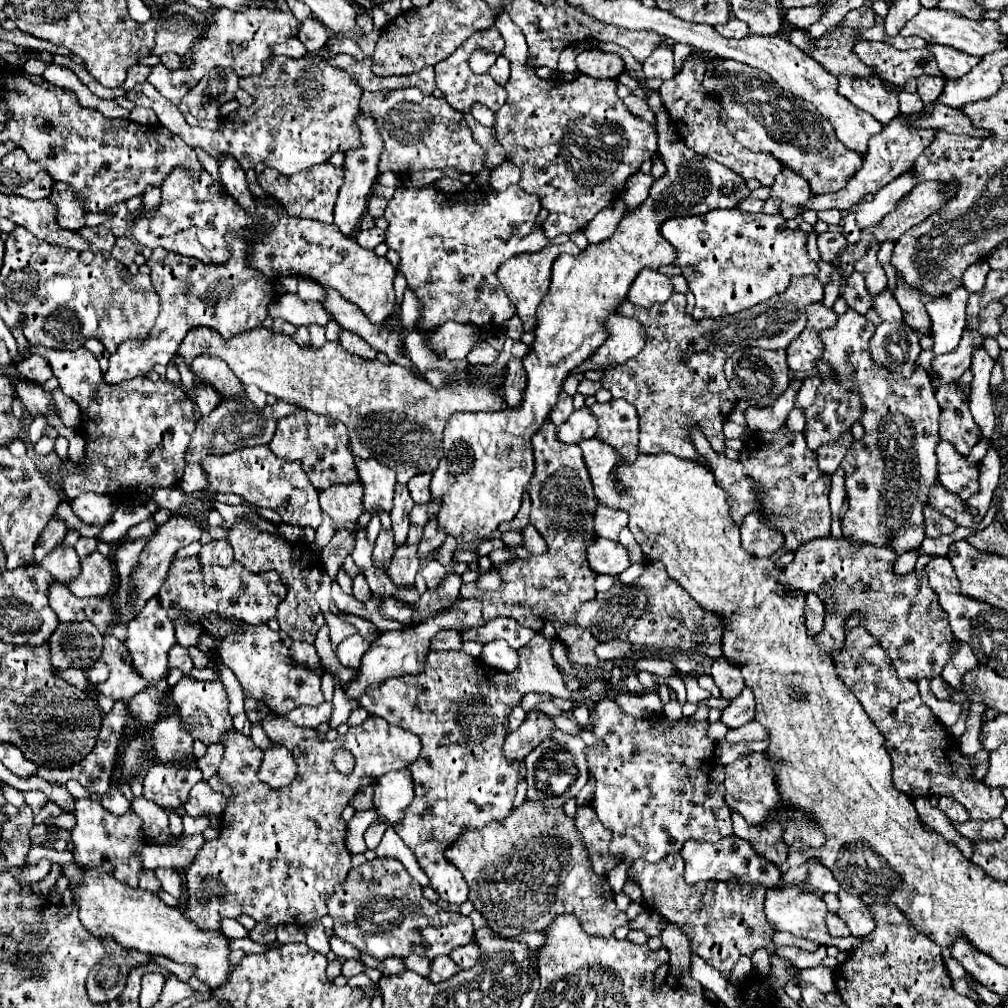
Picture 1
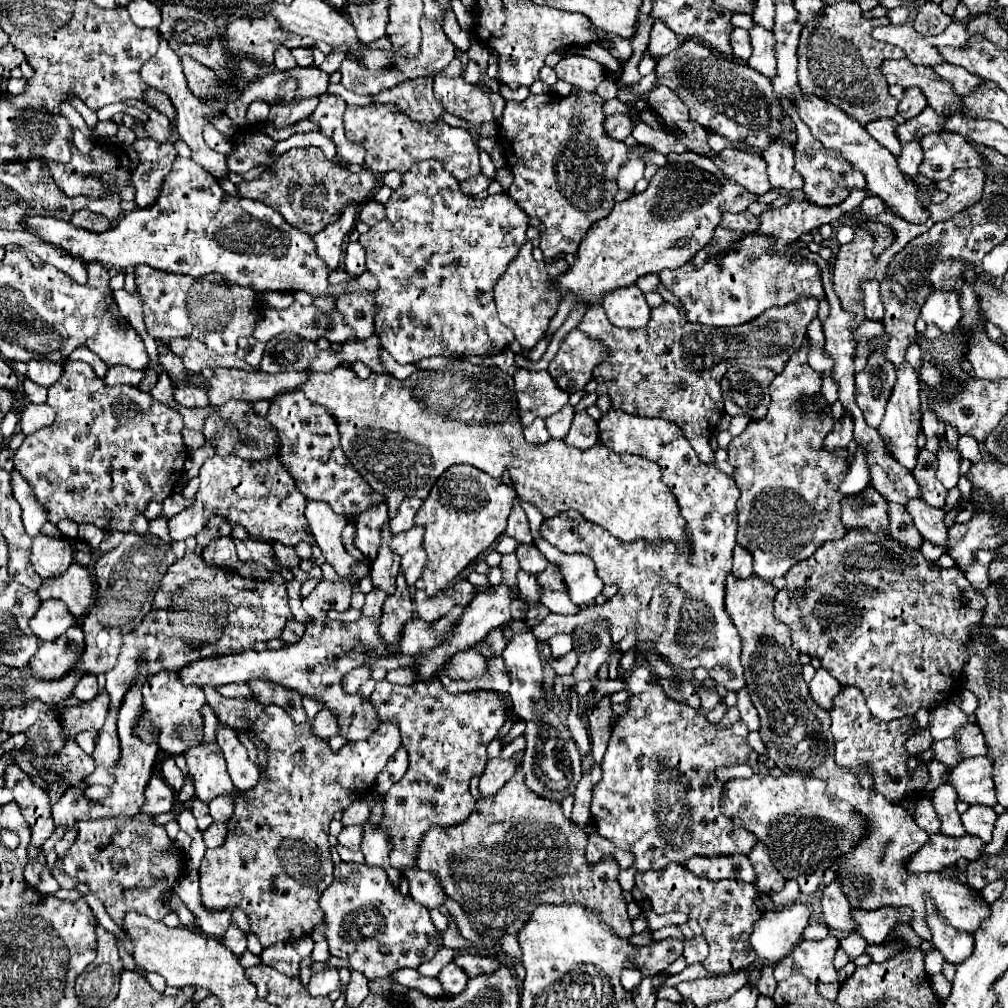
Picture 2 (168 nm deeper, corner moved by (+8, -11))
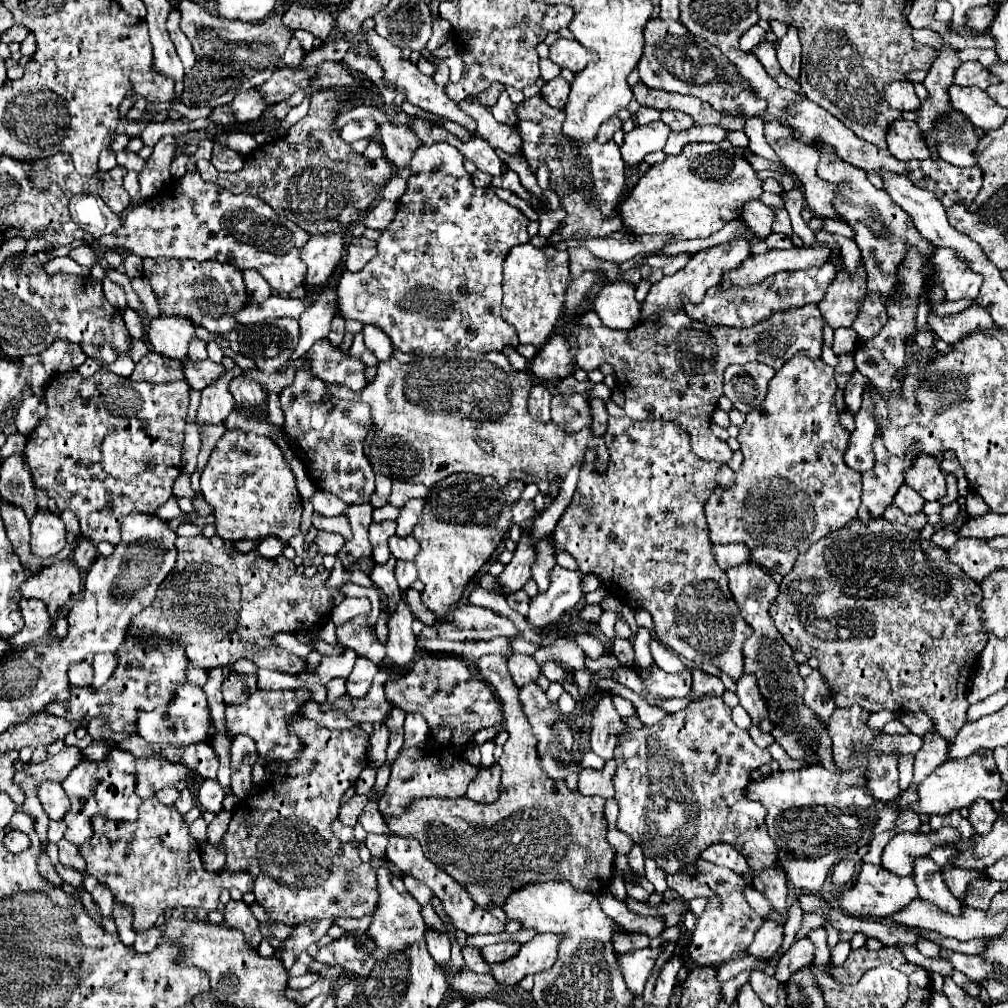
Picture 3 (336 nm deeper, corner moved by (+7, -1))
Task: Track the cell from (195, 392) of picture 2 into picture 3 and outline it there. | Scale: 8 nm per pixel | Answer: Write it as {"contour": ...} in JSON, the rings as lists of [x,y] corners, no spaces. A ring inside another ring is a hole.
{"contour":[[[151,350],[135,364],[133,374],[129,376],[129,380],[139,382],[151,382],[151,384],[163,384],[163,382],[171,382],[171,380],[185,380],[185,376],[181,374],[181,362],[173,360],[173,358],[161,358],[161,354],[153,354]]]}

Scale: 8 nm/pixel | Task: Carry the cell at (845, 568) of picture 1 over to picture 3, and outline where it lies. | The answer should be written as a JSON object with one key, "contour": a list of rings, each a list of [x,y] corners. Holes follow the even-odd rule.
{"contour":[[[873,518],[873,522],[853,520],[841,530],[835,530],[833,534],[817,540],[805,554],[801,554],[801,558],[797,558],[797,566],[793,566],[793,570],[783,578],[779,594],[769,608],[769,616],[773,618],[773,624],[781,632],[783,640],[793,650],[801,650],[805,656],[815,656],[819,660],[817,670],[829,684],[837,708],[849,708],[853,704],[859,704],[867,712],[879,712],[879,710],[927,712],[937,732],[945,740],[949,740],[965,724],[965,712],[969,708],[967,702],[969,674],[973,676],[973,666],[977,666],[977,658],[987,644],[985,634],[981,634],[981,610],[979,610],[981,598],[983,598],[981,586],[977,586],[977,582],[973,582],[957,564],[953,564],[947,552],[939,548],[935,542],[921,538],[917,530],[911,530],[903,524],[891,524],[885,518]]]}

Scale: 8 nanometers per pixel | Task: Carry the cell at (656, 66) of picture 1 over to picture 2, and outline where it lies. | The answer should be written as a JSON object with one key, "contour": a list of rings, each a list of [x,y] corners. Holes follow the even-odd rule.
{"contour":[[[658,20],[654,22],[652,30],[650,30],[650,42],[648,42],[648,52],[654,60],[670,54],[676,46],[678,46],[678,38],[676,34],[666,26],[666,24],[660,24]]]}

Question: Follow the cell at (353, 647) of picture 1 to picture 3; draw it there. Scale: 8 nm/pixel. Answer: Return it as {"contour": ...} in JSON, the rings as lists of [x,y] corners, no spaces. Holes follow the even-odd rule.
{"contour":[[[357,658],[353,672],[347,680],[347,694],[351,698],[363,698],[367,694],[367,690],[371,688],[371,680],[377,672],[379,672],[379,668],[373,662],[369,662],[367,658]]]}

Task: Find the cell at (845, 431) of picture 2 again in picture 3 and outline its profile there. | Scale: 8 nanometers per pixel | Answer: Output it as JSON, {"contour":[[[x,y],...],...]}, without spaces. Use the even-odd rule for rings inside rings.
{"contour":[[[855,372],[847,386],[845,386],[845,404],[847,404],[847,410],[849,412],[857,412],[861,408],[861,402],[863,402],[863,392],[871,386],[869,378],[865,378],[861,372]]]}

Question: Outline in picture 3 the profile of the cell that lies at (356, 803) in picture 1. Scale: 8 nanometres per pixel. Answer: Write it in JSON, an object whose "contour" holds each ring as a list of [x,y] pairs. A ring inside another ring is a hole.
{"contour":[[[355,794],[349,802],[345,802],[345,804],[341,806],[341,810],[339,810],[339,820],[341,820],[343,824],[347,824],[347,826],[355,826],[357,820],[359,820],[359,816],[361,816],[361,812],[363,812],[363,808],[365,808],[365,802],[367,802],[367,796]]]}

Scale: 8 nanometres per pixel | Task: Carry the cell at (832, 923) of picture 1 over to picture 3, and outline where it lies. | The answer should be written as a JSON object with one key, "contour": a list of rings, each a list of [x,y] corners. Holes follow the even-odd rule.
{"contour":[[[809,938],[795,942],[781,956],[781,960],[775,968],[775,978],[779,982],[787,982],[791,978],[791,974],[795,974],[801,966],[805,966],[805,962],[813,962],[813,954],[815,954],[815,946],[813,946],[813,942],[809,942]]]}

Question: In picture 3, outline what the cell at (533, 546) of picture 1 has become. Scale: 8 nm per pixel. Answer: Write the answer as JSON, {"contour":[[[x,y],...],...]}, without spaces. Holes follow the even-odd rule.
{"contour":[[[543,538],[541,542],[537,542],[537,562],[533,562],[533,580],[537,582],[539,590],[549,588],[549,574],[555,564],[555,548],[547,538]]]}

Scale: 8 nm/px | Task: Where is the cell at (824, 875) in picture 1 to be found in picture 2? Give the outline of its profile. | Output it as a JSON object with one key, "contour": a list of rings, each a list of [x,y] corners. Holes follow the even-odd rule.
{"contour":[[[836,882],[828,884],[822,890],[820,904],[824,910],[824,922],[830,928],[840,930],[840,932],[852,932],[854,922],[850,918],[850,904],[848,904],[848,898],[842,894],[842,890]]]}

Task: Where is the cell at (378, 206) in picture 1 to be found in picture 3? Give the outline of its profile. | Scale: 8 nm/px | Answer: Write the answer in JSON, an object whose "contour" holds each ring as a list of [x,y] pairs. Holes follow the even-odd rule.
{"contour":[[[393,176],[387,182],[387,186],[383,188],[383,198],[389,200],[389,202],[397,202],[397,198],[403,196],[405,188],[407,188],[407,180],[405,178],[399,178],[399,176]]]}

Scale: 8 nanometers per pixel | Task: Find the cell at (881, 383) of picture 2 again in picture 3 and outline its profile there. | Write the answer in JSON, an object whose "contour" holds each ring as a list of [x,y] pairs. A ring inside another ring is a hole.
{"contour":[[[871,390],[865,392],[863,406],[855,414],[857,428],[849,438],[847,450],[843,452],[845,464],[849,468],[853,468],[855,472],[859,472],[859,474],[863,474],[867,470],[873,470],[873,464],[875,464],[875,454],[873,454],[871,444],[877,436],[877,426],[873,426],[873,416],[871,416],[873,402],[869,402],[869,398],[871,398]]]}

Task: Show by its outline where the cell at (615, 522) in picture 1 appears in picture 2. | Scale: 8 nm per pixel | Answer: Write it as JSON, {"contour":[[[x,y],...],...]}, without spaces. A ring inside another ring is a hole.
{"contour":[[[612,410],[608,414],[604,414],[598,422],[600,428],[600,438],[602,442],[612,448],[618,454],[636,454],[648,460],[654,460],[660,468],[662,468],[662,480],[664,484],[674,492],[678,504],[680,504],[680,512],[686,520],[686,532],[688,532],[688,540],[692,542],[692,554],[684,556],[676,550],[676,546],[672,542],[662,542],[662,544],[632,544],[632,542],[622,542],[616,536],[612,536],[608,530],[600,528],[598,524],[592,524],[590,520],[584,520],[580,514],[556,514],[548,520],[544,520],[542,524],[542,536],[554,544],[558,550],[562,552],[580,552],[586,554],[594,560],[596,564],[596,572],[598,576],[606,582],[618,584],[618,594],[614,598],[610,598],[606,604],[594,604],[594,606],[582,606],[578,614],[574,616],[556,616],[556,614],[548,614],[536,628],[532,628],[534,636],[540,640],[548,640],[554,634],[566,632],[570,634],[574,628],[582,628],[586,622],[590,620],[606,620],[610,624],[610,634],[614,644],[618,644],[628,632],[636,634],[636,642],[646,642],[650,644],[658,654],[666,656],[666,660],[676,666],[676,668],[706,668],[710,672],[710,676],[724,686],[726,690],[738,692],[740,688],[746,686],[744,682],[744,674],[742,674],[742,664],[740,664],[740,636],[736,632],[736,626],[732,624],[732,620],[726,616],[724,612],[724,580],[726,574],[732,568],[732,550],[736,546],[736,532],[738,532],[738,520],[736,520],[736,500],[738,500],[738,490],[732,488],[732,476],[722,474],[718,468],[714,466],[706,466],[704,462],[700,462],[696,450],[692,448],[692,444],[684,438],[682,430],[674,424],[668,422],[664,418],[644,418],[644,416],[636,416],[636,414],[628,414],[624,410]],[[660,616],[690,616],[686,618],[686,622],[680,622],[678,632],[682,636],[676,636],[674,646],[666,646],[660,650]]]}

